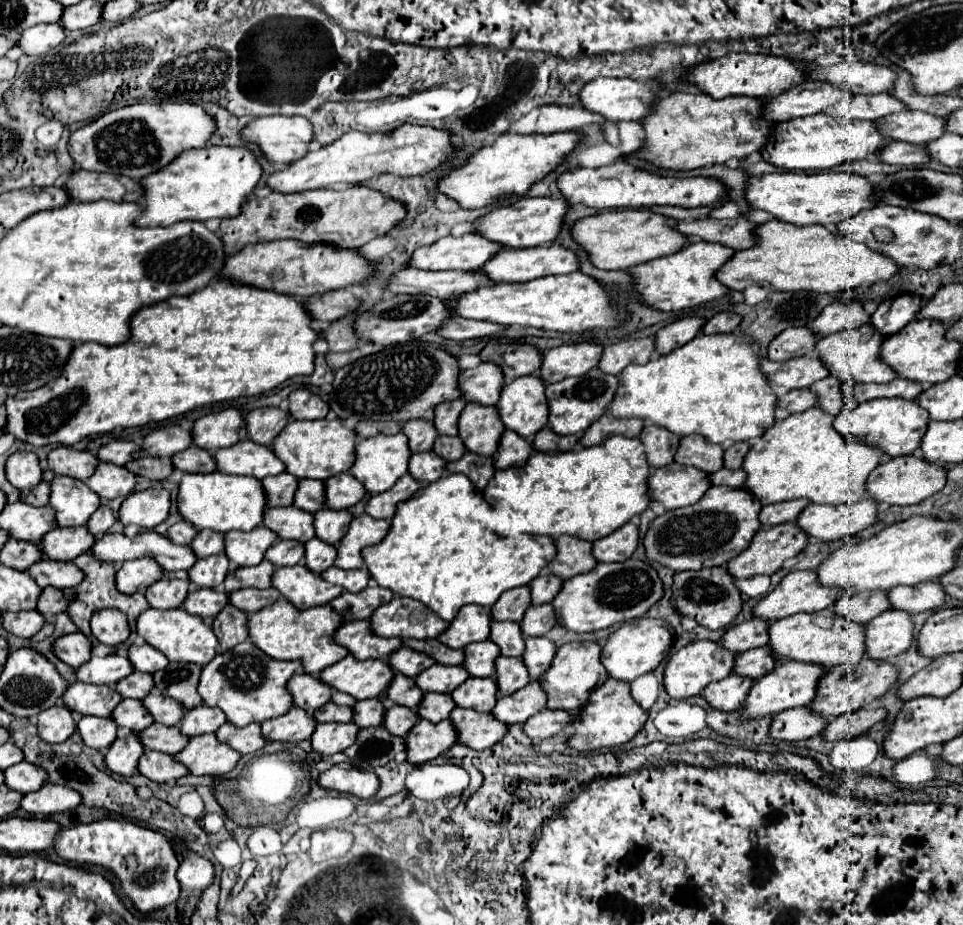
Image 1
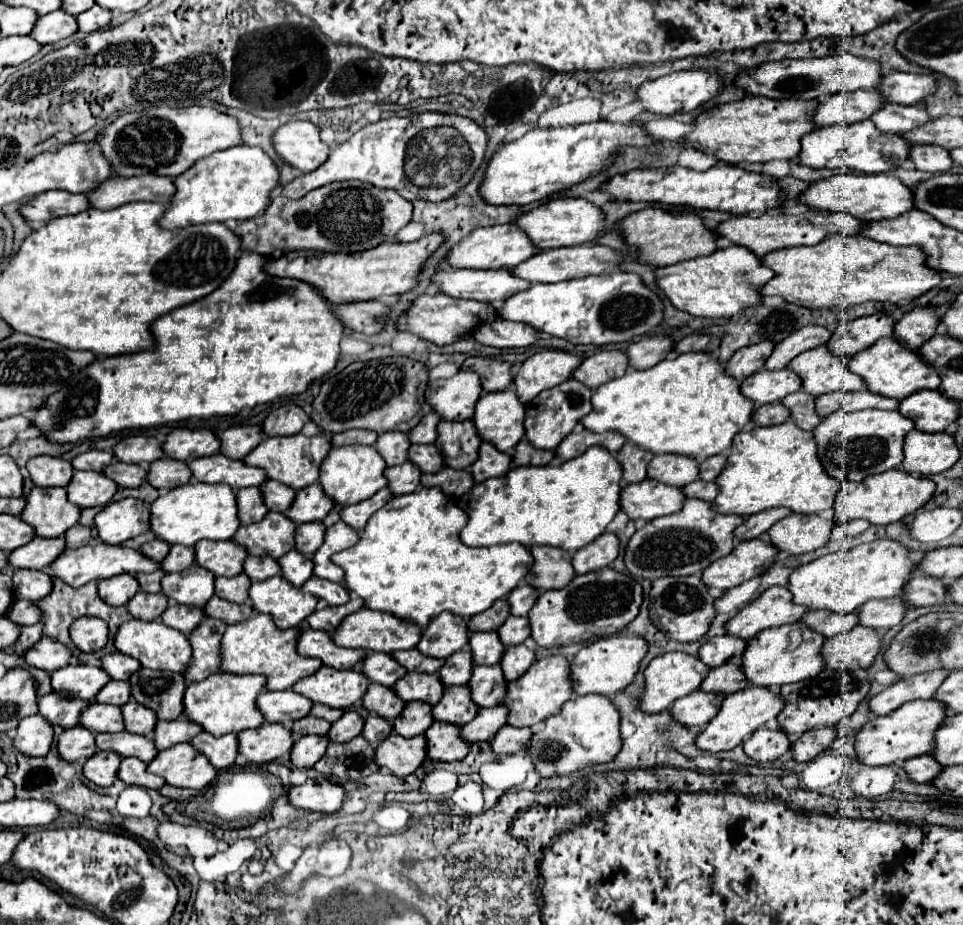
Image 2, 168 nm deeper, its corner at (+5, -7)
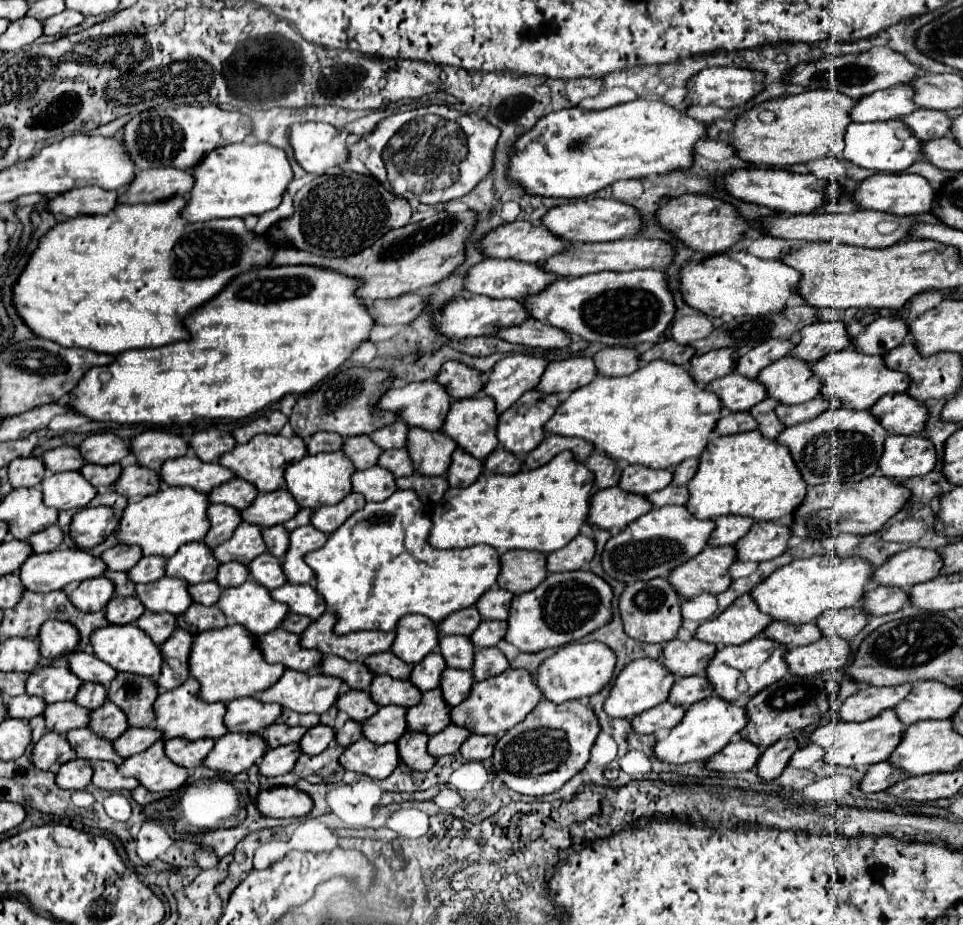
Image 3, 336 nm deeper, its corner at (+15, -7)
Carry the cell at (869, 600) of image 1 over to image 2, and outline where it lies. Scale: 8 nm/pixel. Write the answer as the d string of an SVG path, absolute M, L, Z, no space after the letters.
M810 610L804 614L802 622L806 624L806 628L830 638L830 636L838 636L842 632L852 630L858 624L858 616L852 614L834 614L834 612L826 612L826 610Z

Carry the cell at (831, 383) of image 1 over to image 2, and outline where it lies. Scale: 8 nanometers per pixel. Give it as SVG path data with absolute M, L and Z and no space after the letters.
M798 390L788 394L786 398L782 398L782 404L790 410L790 418L792 422L802 428L802 430L812 430L822 418L814 412L814 396Z

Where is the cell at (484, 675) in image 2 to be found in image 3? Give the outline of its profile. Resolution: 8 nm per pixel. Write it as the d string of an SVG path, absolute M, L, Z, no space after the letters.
M448 668L448 672L444 672L444 682L440 684L440 688L444 692L444 700L450 706L456 706L468 698L472 684L474 684L474 672L472 670Z

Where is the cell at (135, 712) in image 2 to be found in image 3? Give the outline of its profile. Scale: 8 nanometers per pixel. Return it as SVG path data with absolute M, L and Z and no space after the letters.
M106 700L104 706L92 710L92 714L90 714L90 728L94 732L98 732L98 736L114 742L126 732L128 718L116 704Z

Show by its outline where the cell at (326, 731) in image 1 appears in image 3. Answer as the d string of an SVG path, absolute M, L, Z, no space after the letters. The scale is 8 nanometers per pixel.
M286 744L280 748L270 748L260 760L260 774L264 776L280 776L294 768L298 756L302 754L300 744Z

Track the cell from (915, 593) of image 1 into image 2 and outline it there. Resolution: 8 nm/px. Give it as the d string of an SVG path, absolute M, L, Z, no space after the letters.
M886 598L886 600L868 600L858 608L858 624L874 630L888 630L896 626L906 612L906 604L902 598Z

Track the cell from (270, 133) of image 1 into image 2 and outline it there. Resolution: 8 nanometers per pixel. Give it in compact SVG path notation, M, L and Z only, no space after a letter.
M288 122L274 134L276 152L296 170L312 172L328 158L328 144L320 138L320 128L312 122Z

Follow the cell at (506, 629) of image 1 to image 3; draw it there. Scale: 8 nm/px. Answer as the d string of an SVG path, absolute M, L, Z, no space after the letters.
M440 636L440 652L450 668L472 668L474 644L468 636Z

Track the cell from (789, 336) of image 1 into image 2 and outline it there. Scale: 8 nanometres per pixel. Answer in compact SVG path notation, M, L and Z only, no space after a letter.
M772 342L744 346L738 352L734 352L734 356L724 364L724 372L736 380L744 380L746 376L758 372L764 366L764 362L772 350L774 350Z

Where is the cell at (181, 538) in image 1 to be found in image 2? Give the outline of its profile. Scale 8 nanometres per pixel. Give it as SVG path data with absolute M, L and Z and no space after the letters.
M156 538L156 540L152 540L152 542L142 544L138 550L140 550L146 558L150 558L150 560L154 560L154 562L160 562L160 560L166 556L166 552L168 552L168 544Z

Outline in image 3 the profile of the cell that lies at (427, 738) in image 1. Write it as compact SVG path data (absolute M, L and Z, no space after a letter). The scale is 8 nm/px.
M362 738L344 750L344 754L340 756L340 764L344 764L346 770L362 772L376 780L388 778L400 764L398 744L372 744L370 740Z

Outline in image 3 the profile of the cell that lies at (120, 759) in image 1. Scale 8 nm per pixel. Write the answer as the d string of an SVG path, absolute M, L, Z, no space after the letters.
M74 758L62 764L56 774L56 784L64 790L84 790L92 782L92 764L84 758Z

